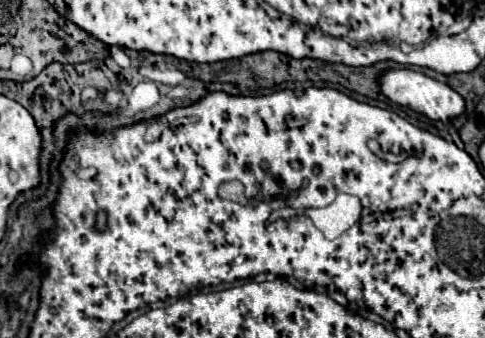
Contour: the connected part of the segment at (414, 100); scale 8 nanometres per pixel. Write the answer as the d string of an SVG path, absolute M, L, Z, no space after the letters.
M399 68L399 70L387 70L381 74L381 90L383 94L401 104L401 106L407 106L411 110L417 110L421 114L425 114L427 118L431 120L441 120L441 122L449 122L453 118L459 118L463 112L465 112L465 98L455 92L453 88L449 88L447 84L443 82L437 82L435 78L429 78L421 72L415 72L415 70L407 70L407 68Z

